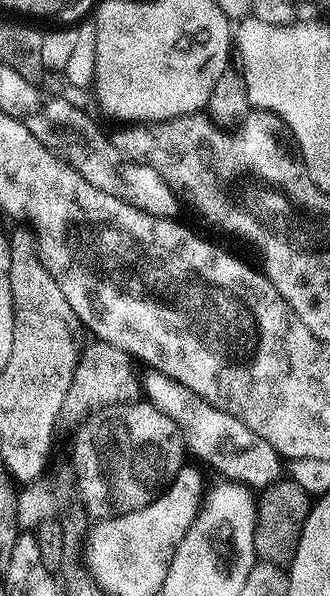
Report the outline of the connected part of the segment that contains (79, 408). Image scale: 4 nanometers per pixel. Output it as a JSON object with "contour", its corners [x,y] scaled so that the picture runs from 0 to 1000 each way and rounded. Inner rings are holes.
{"contour":[[[273,574],[252,582],[218,628],[218,644],[194,661],[182,690],[185,710],[233,715],[300,685],[333,685],[345,678],[391,678],[424,664],[424,631],[406,626],[400,601],[376,587],[336,577]]]}

